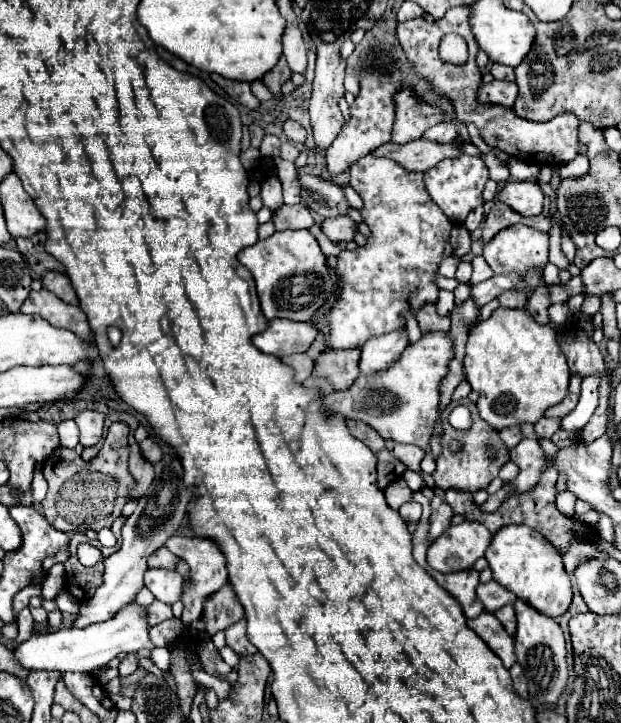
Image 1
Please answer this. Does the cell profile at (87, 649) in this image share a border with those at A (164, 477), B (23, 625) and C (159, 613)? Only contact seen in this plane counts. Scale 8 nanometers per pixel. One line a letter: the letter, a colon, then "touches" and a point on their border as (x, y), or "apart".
A: touches (103, 621)
B: touches (24, 641)
C: touches (146, 620)

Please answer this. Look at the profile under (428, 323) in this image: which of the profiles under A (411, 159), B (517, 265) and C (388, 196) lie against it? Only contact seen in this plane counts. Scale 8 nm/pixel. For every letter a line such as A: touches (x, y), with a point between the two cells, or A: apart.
A: apart
B: apart
C: touches (424, 305)

